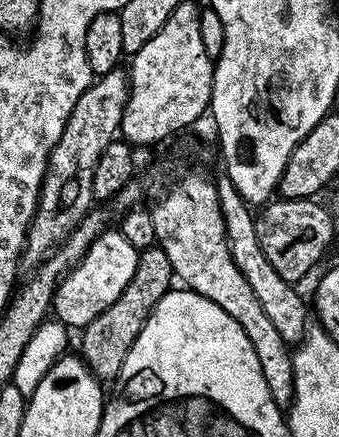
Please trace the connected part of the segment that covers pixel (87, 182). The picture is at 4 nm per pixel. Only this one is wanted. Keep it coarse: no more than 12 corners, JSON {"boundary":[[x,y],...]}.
{"boundary":[[118,66],[74,106],[48,159],[23,269],[89,215],[130,88]]}

